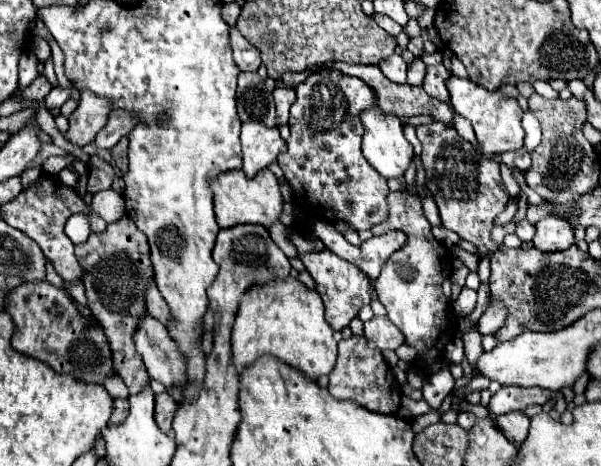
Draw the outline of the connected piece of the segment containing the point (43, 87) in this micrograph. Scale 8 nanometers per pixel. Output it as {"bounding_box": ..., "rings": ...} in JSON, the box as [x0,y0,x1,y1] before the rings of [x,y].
{"bounding_box":[18,76,52,102],"rings":[[[38,76],[28,88],[24,88],[20,92],[20,98],[18,100],[38,100],[38,102],[44,102],[44,98],[48,96],[48,92],[52,90],[52,84],[48,82],[46,76]]]}

